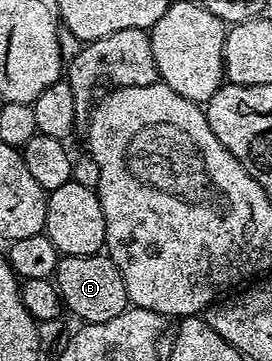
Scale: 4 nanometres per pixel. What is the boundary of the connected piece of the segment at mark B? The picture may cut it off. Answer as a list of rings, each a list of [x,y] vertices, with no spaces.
[[[104,252],[91,255],[62,256],[57,263],[57,269],[53,272],[52,280],[55,282],[62,306],[69,309],[78,317],[78,322],[94,325],[95,323],[107,323],[107,319],[115,319],[115,315],[123,315],[123,311],[130,308],[127,287],[123,283],[123,275],[119,275],[119,267]]]

